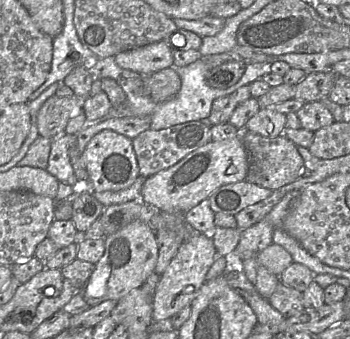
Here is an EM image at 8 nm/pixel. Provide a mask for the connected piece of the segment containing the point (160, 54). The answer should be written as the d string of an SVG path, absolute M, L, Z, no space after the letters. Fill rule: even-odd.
M165 41L124 51L113 58L122 69L132 70L140 75L148 75L174 66L173 50Z

